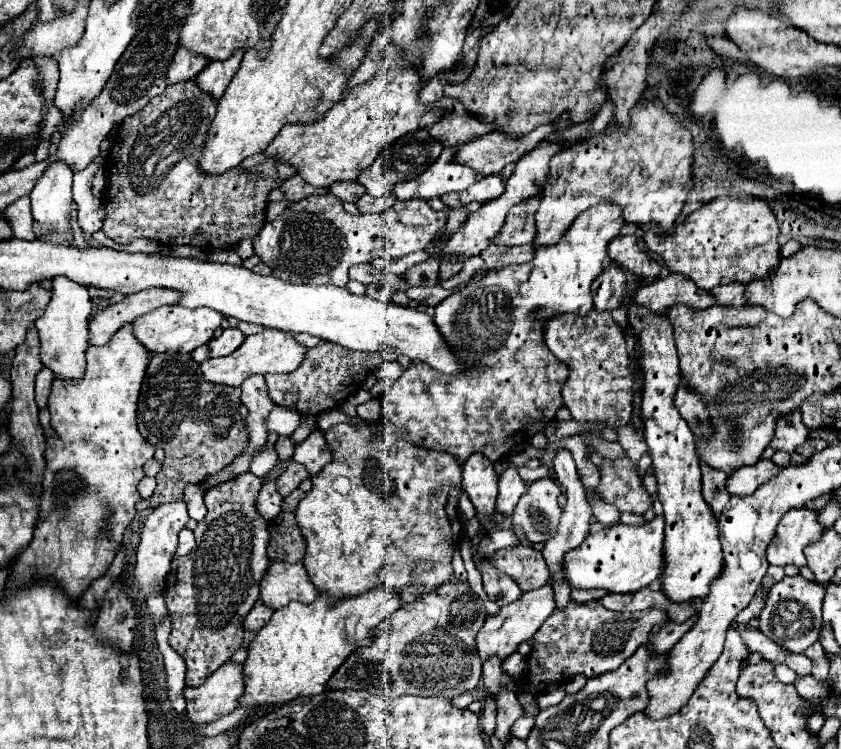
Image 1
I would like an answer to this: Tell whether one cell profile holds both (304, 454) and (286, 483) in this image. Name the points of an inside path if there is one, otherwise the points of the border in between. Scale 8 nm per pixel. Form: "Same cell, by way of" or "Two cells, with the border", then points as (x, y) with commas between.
Two cells, with the border (292, 460), (296, 463), (302, 464), (302, 467), (305, 467), (307, 470), (309, 470), (309, 472), (312, 475)

